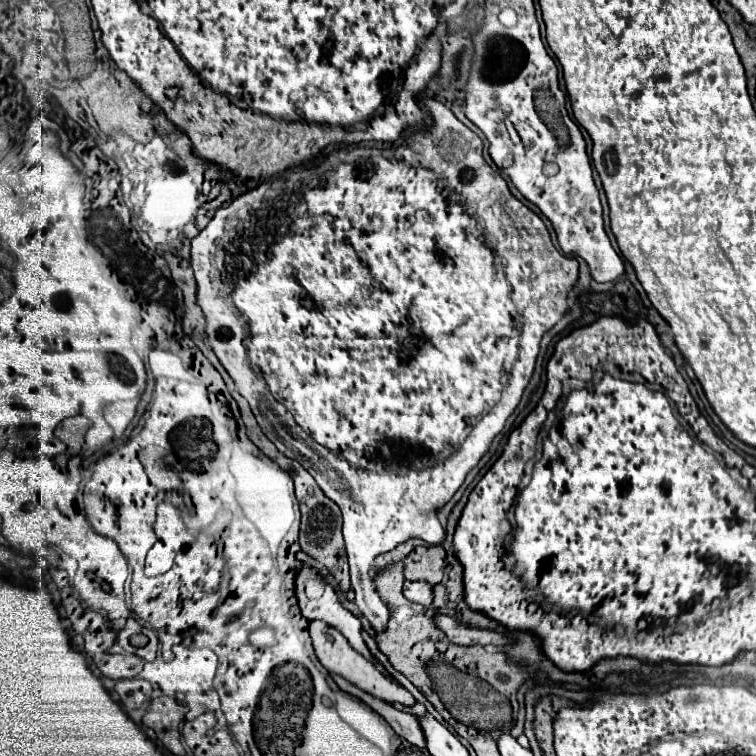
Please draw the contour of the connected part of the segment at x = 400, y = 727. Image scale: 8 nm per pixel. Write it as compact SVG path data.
M331 674L331 676L333 676L333 680L339 684L341 690L345 690L345 692L357 696L359 700L363 700L365 704L369 704L377 714L381 714L381 716L389 722L389 726L391 726L401 738L405 738L409 744L413 744L413 746L417 746L417 748L425 748L425 736L423 736L423 732L421 732L421 724L417 724L417 716L415 716L415 714L401 712L401 710L397 710L395 706L385 704L383 700L369 696L367 692L363 692L363 690L359 690L357 686L349 684L349 682L343 680L341 676L335 676L335 674Z

